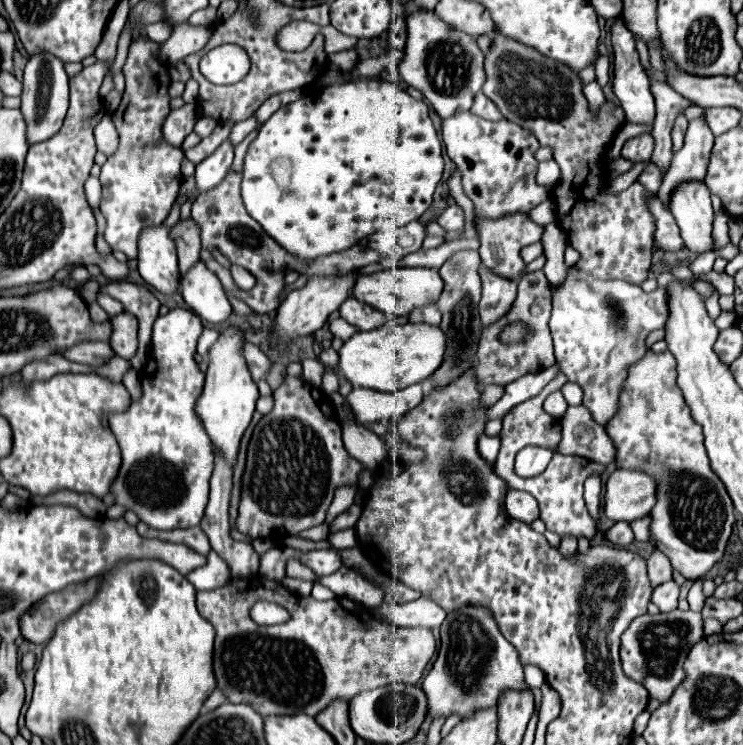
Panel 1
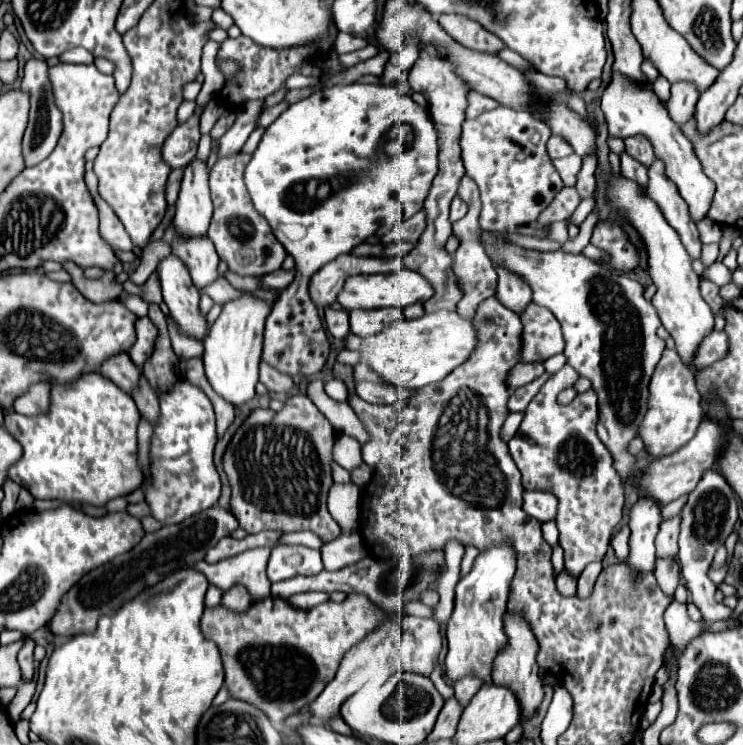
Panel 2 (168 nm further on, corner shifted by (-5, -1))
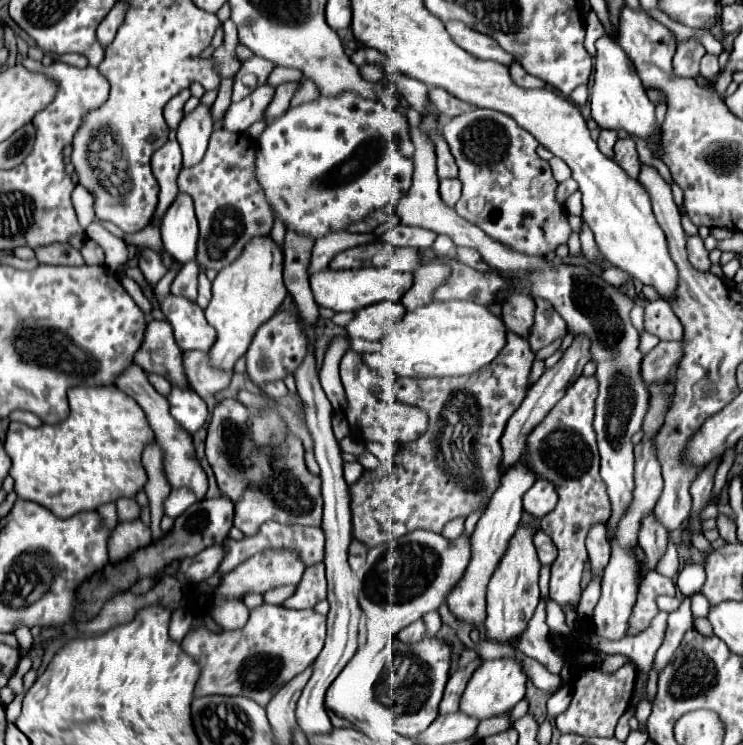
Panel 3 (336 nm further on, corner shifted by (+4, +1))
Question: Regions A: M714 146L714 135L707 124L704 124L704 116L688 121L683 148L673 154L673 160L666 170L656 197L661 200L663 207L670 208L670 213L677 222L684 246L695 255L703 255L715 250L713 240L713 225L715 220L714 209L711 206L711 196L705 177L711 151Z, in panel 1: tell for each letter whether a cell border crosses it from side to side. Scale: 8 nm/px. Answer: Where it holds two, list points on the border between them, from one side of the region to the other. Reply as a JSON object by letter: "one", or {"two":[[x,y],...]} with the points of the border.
{"A":{"two":[[704,182],[690,181],[682,183],[672,193],[670,207]]}}

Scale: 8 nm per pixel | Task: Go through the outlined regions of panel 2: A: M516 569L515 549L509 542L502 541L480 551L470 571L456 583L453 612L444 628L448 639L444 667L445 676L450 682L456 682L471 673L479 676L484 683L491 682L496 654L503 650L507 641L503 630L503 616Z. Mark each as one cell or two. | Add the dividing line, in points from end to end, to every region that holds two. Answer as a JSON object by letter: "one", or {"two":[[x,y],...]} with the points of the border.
{"A":"one"}

